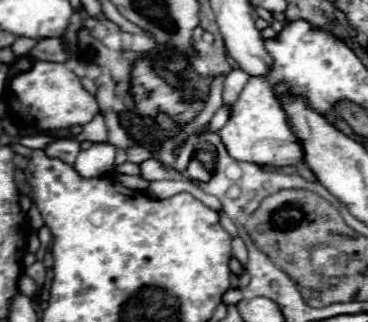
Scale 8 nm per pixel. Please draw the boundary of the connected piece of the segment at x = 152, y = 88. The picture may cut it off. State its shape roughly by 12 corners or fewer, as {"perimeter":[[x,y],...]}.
{"perimeter":[[144,56],[132,64],[136,112],[156,120],[170,114],[178,128],[192,122],[206,100],[188,100]]}

